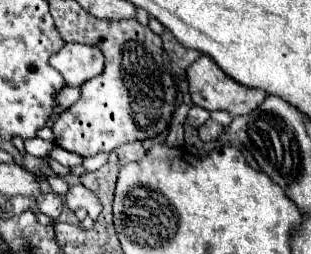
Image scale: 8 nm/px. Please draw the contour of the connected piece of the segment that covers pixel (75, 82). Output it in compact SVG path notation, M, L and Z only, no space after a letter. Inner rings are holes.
M64 44L64 48L50 58L50 66L62 74L66 86L80 86L102 72L104 56L98 48L86 44Z

